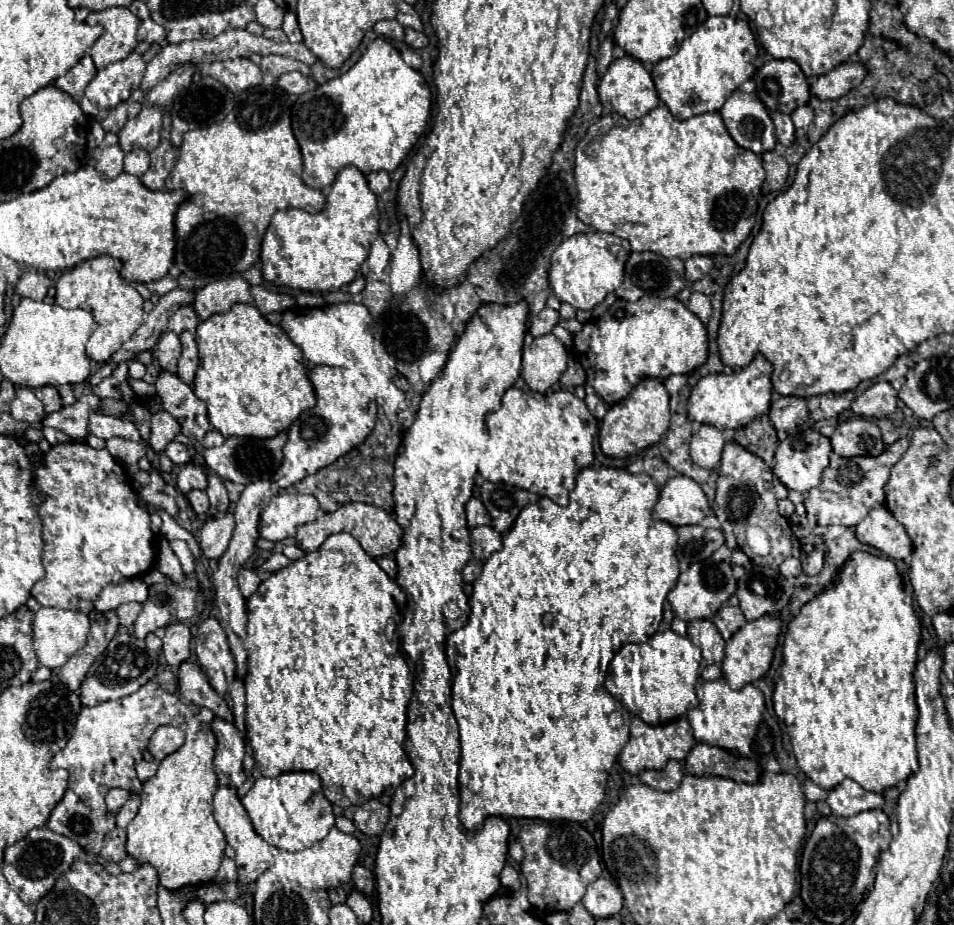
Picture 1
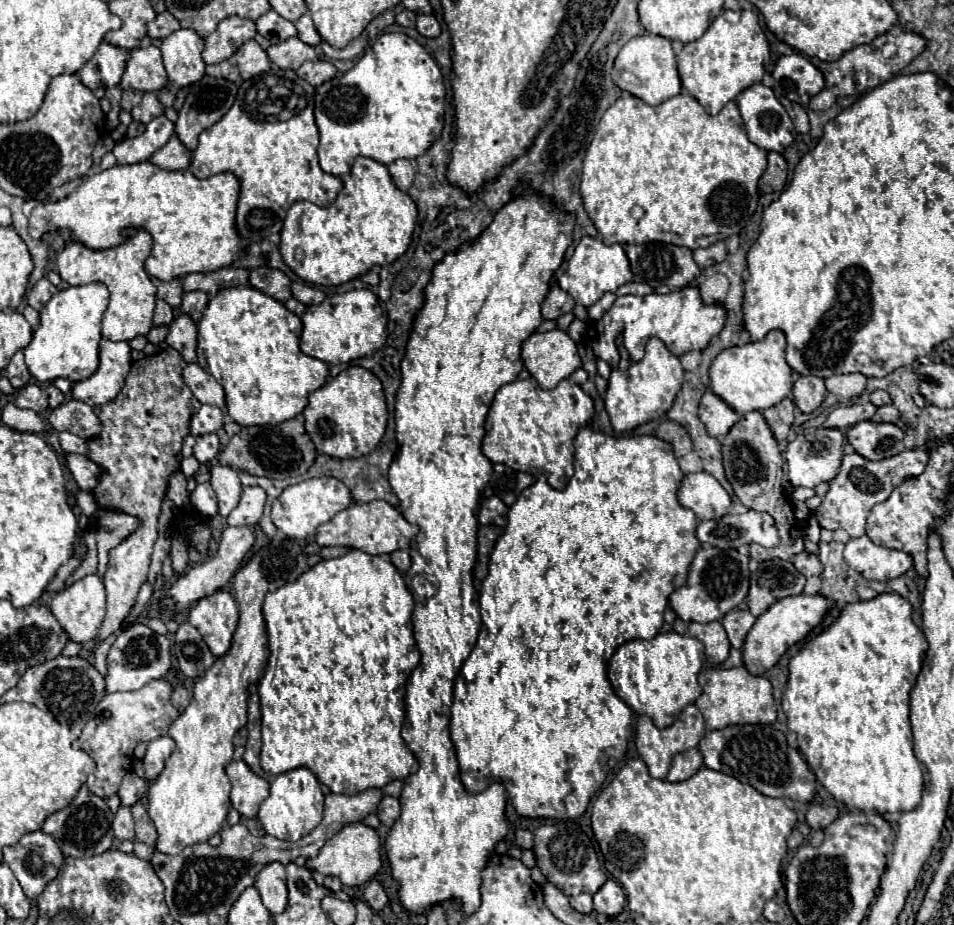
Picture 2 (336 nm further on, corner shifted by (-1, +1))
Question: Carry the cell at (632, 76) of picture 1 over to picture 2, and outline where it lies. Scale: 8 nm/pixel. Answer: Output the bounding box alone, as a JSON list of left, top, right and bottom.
[613,34,681,106]

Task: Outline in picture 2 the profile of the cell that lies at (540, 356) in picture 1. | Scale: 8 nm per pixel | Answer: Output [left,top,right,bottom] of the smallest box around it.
[521,330,581,388]

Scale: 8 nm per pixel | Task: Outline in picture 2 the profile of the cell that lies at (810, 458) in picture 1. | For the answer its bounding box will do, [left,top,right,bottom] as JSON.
[785,428,843,488]

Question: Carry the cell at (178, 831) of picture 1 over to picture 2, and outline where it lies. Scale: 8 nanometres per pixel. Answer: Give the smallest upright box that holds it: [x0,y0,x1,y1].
[149,538,309,854]

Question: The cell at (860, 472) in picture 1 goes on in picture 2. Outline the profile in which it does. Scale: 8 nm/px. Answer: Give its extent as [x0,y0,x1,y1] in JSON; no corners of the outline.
[815,448,929,538]

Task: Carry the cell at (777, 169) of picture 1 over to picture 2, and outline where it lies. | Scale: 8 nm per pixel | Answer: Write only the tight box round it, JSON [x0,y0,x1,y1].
[759,152,787,192]

